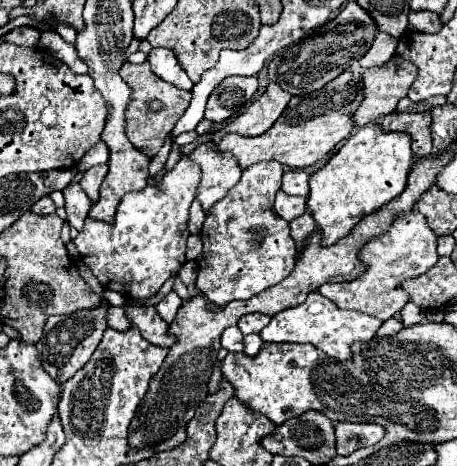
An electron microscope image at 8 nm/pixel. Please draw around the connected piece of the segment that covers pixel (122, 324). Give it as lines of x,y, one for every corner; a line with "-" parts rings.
110,306
108,308
108,326
114,328
114,330
120,330
120,332
126,332
130,330
130,318
126,316
126,312
122,308
114,308

